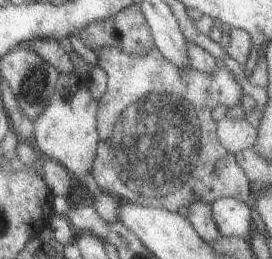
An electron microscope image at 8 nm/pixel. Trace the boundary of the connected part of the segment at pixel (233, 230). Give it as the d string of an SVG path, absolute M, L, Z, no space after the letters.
M218 199L212 203L212 221L220 237L248 239L254 231L252 207L236 199Z

